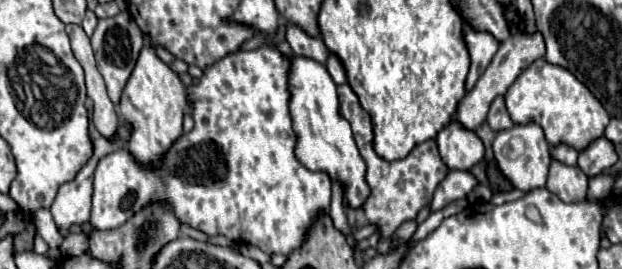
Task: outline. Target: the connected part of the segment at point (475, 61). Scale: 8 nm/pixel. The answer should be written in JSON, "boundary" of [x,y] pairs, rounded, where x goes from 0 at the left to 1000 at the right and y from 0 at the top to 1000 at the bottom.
{"boundary":[[[754,74],[744,82],[744,141],[754,186],[754,216],[757,216],[757,253],[754,253],[754,283],[748,305],[748,327],[757,335],[757,320],[764,320],[767,290],[780,268],[780,253],[789,238],[793,208],[802,186],[802,149],[796,149],[789,126],[764,112],[757,97]]]}

